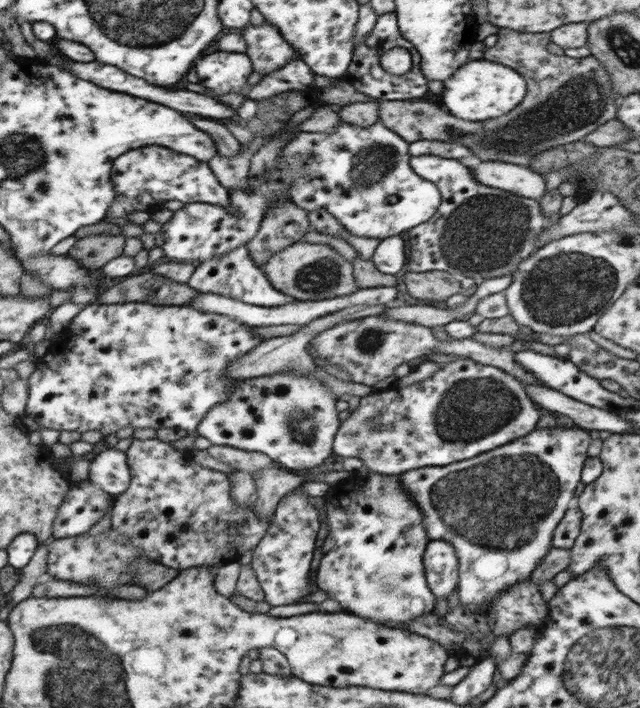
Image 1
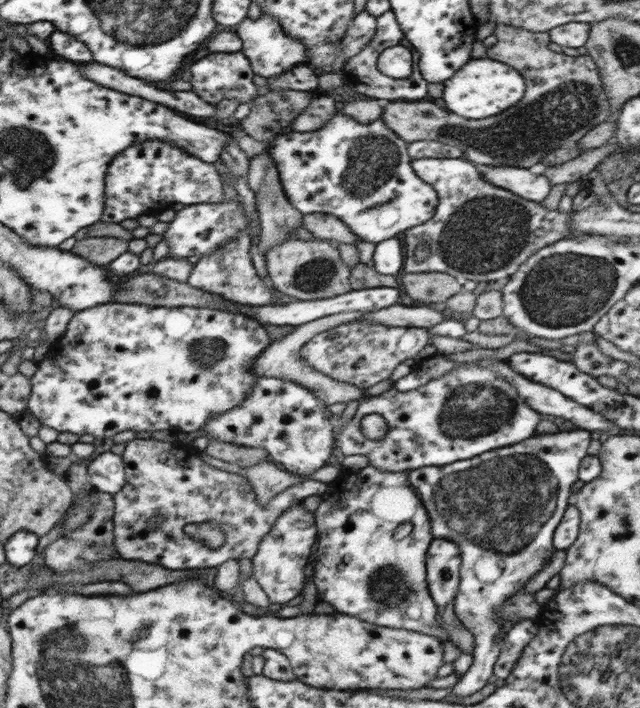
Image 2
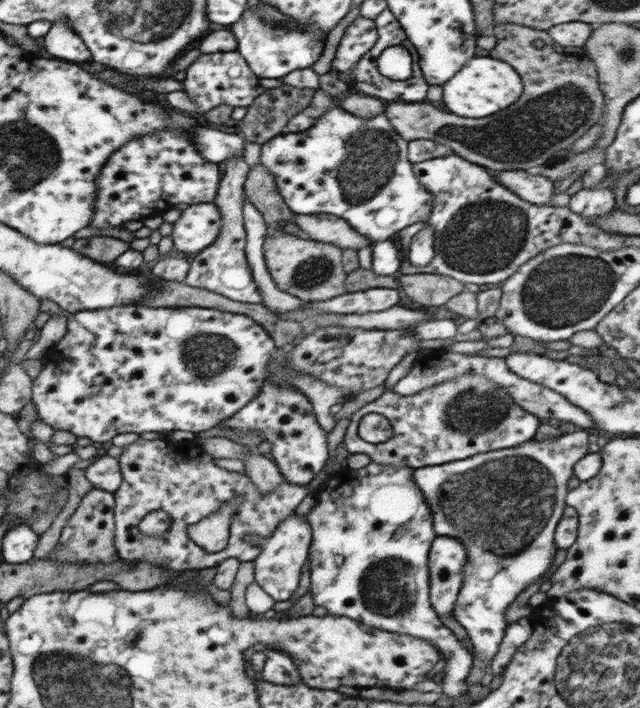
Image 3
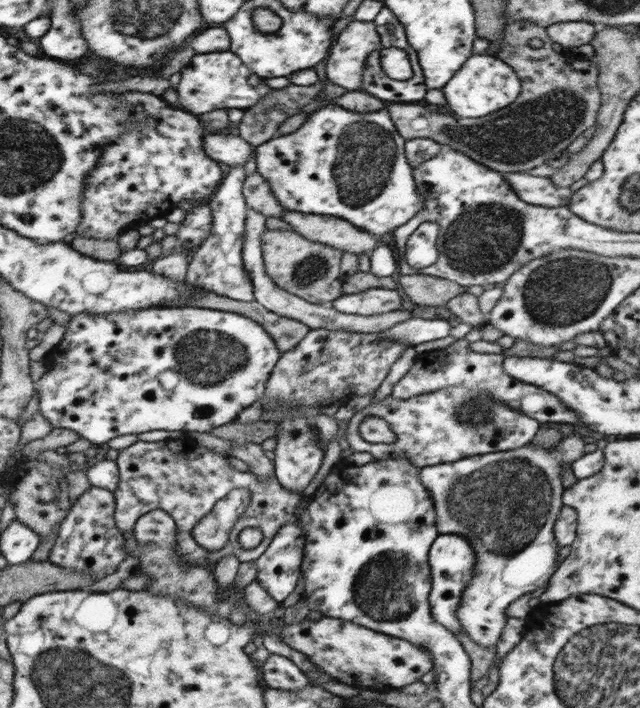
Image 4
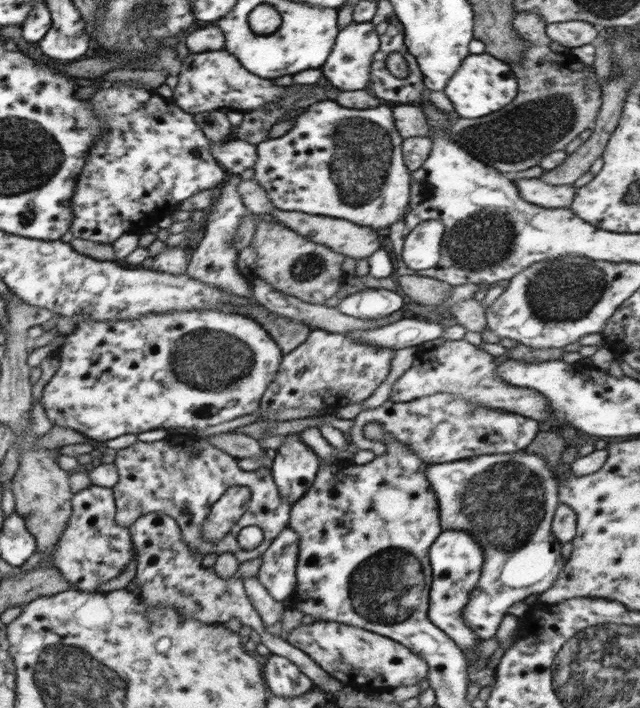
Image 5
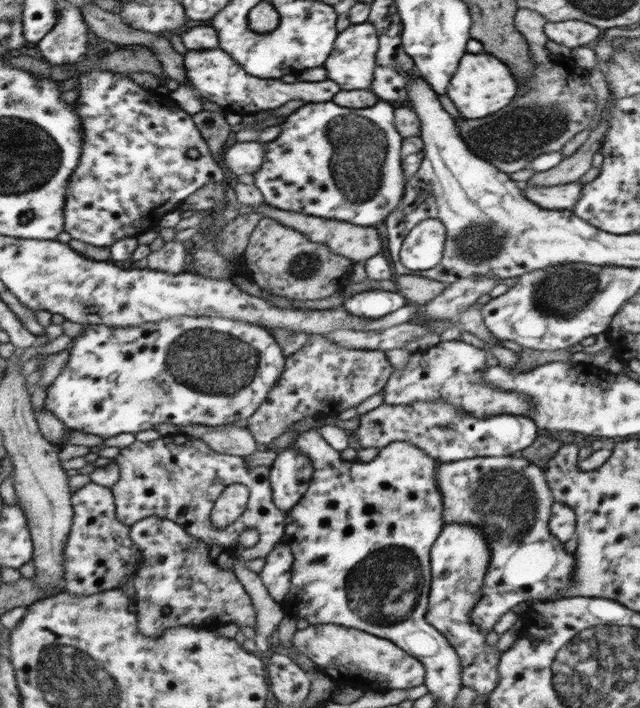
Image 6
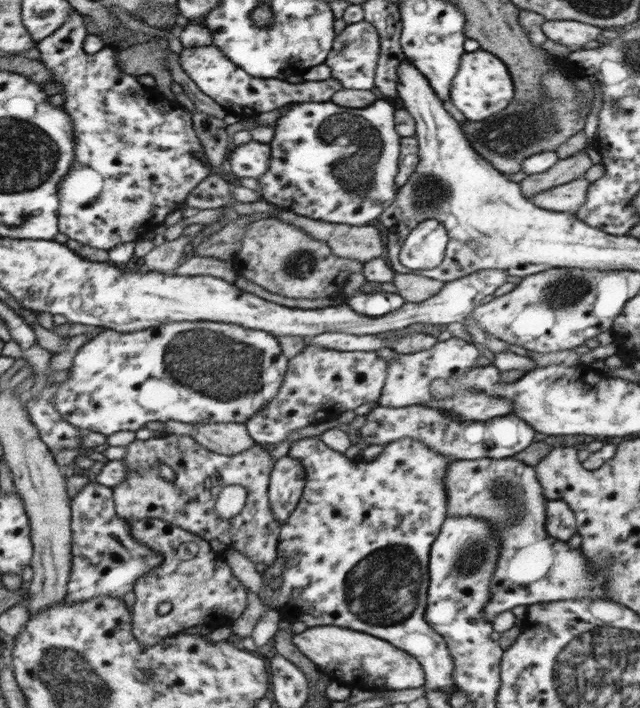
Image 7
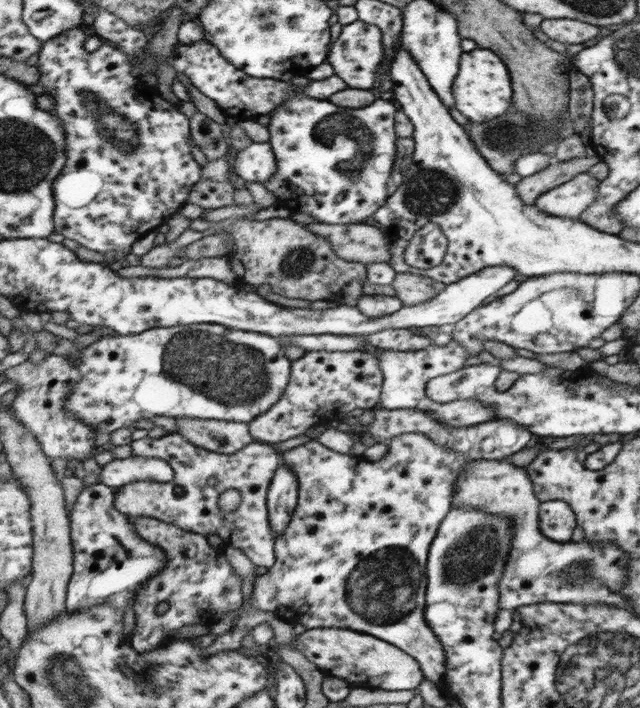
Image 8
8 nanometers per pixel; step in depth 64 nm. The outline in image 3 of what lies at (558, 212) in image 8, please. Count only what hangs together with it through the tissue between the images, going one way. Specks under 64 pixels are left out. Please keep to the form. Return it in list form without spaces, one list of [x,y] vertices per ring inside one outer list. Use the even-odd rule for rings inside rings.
[[[504,170],[503,172],[490,171],[490,174],[492,173],[494,173],[496,181],[500,182],[500,184],[508,188],[510,192],[516,193],[522,200],[537,205],[556,205],[557,207],[568,207],[571,196],[566,192],[562,192],[562,194],[556,194],[556,192],[554,192],[554,182],[552,182],[552,180],[549,180],[548,178],[545,178],[544,176],[531,175],[530,173],[524,170]]]

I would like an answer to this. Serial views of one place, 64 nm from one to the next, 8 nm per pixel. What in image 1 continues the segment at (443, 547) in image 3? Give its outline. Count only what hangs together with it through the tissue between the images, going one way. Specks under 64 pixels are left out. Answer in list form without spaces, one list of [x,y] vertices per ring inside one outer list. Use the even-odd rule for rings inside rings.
[[[432,540],[424,551],[425,576],[430,591],[436,598],[446,597],[457,588],[459,560],[452,544]]]

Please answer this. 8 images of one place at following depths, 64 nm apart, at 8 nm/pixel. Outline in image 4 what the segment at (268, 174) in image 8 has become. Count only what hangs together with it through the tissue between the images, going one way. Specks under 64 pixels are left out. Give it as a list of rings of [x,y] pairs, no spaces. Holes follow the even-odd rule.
[[[206,133],[203,138],[205,154],[208,159],[221,164],[225,169],[245,165],[248,157],[255,151],[240,136]]]

